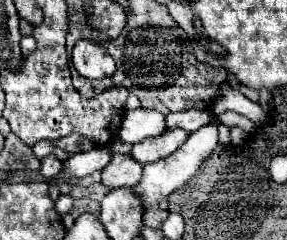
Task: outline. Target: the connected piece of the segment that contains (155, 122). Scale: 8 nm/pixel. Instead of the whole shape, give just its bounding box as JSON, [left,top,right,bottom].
[119,108,167,144]

